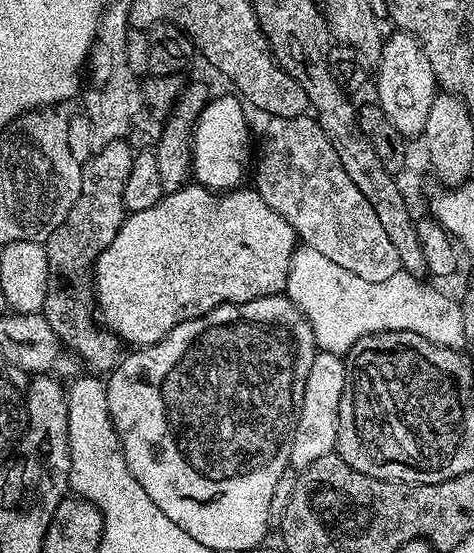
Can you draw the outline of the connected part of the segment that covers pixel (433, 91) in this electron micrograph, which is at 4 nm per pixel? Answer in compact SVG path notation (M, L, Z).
M407 32L395 33L383 39L382 49L378 54L380 71L374 74L375 101L382 108L382 112L386 112L390 124L394 124L398 132L402 132L405 138L411 140L423 135L426 116L430 116L430 108L436 99L438 87L421 42Z

